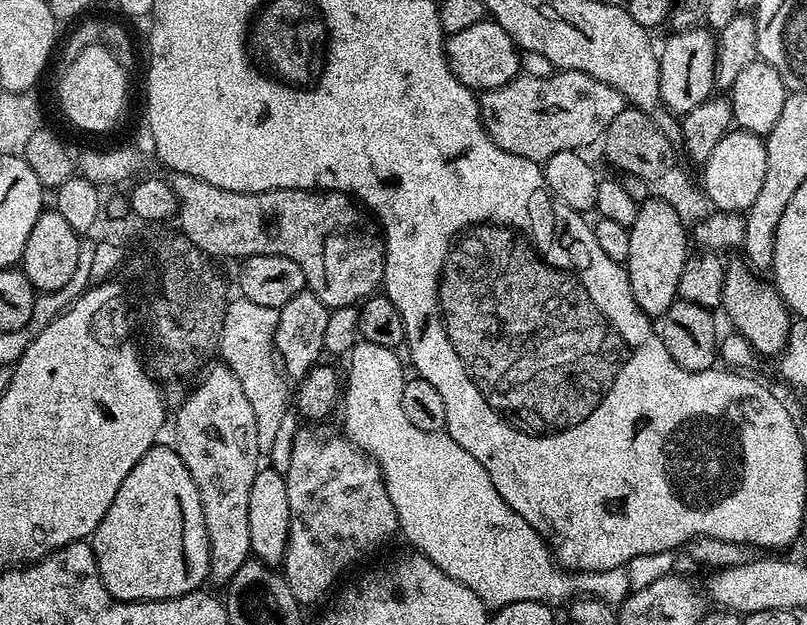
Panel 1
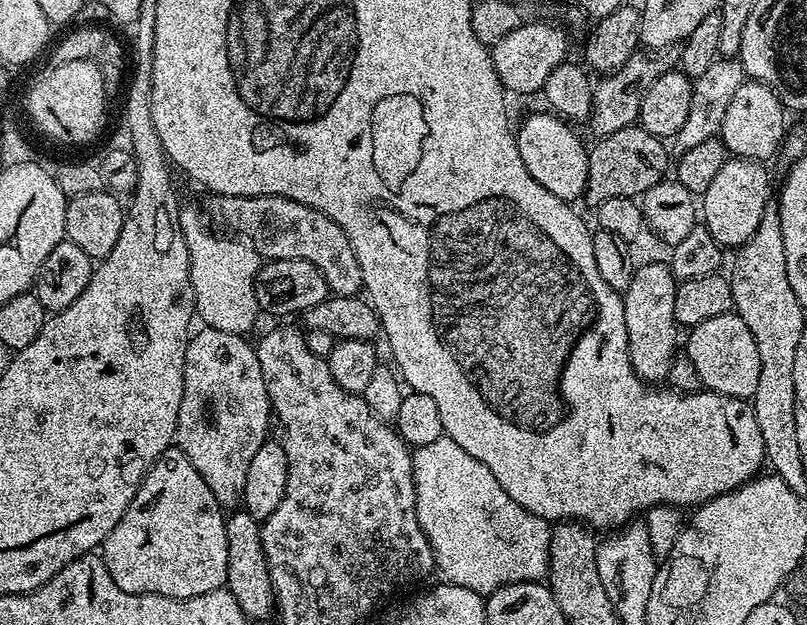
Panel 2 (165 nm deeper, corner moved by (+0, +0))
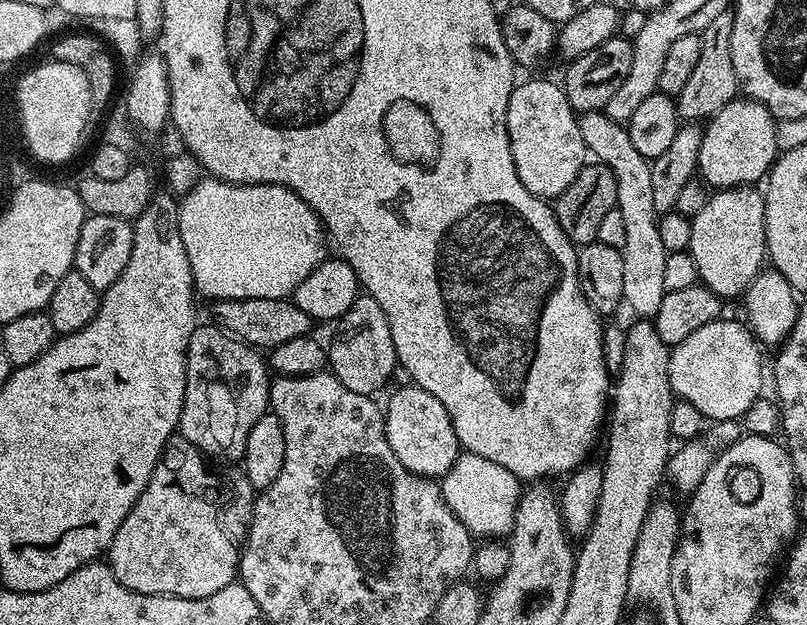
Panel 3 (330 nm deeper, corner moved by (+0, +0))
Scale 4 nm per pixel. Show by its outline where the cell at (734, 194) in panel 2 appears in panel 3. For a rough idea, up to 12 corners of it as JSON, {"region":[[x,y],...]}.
{"region":[[721,188],[691,216],[699,283],[743,297],[766,264],[764,194]]}

